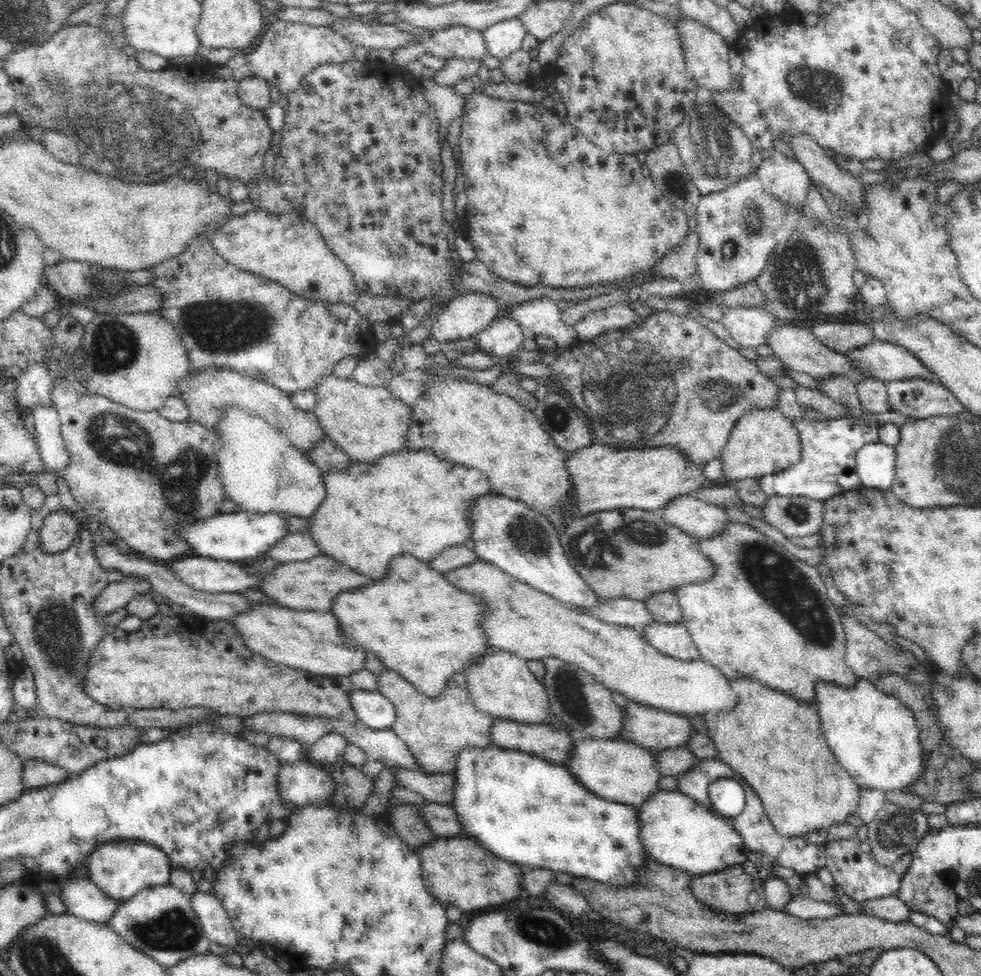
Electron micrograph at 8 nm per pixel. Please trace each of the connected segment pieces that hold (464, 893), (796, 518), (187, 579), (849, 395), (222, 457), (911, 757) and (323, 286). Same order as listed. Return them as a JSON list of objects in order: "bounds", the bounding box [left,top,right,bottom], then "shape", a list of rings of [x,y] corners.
[{"bounds":[417,836,524,913],"shape":[[[468,836],[438,837],[434,842],[422,845],[417,849],[417,852],[422,855],[423,880],[427,891],[436,900],[440,900],[448,906],[455,906],[462,913],[486,910],[486,908],[498,906],[502,902],[510,902],[510,900],[520,896],[522,887],[524,887],[524,869],[522,869],[522,865],[494,856],[478,840]]]},{"bounds":[759,496,824,538],"shape":[[[767,496],[762,508],[759,509],[762,519],[770,526],[780,530],[787,538],[806,537],[820,532],[824,522],[823,504],[824,500],[814,500],[808,497]]]},{"bounds":[167,556,264,593],"shape":[[[188,556],[187,559],[176,559],[167,564],[171,572],[188,586],[208,593],[244,593],[248,588],[258,588],[264,574],[246,574],[244,567],[234,562],[221,561],[200,556]]]},{"bounds":[814,375,866,419],"shape":[[[832,375],[819,379],[818,386],[814,390],[829,396],[834,402],[842,403],[856,419],[862,419],[859,416],[862,416],[862,412],[866,412],[858,398],[855,382],[846,375]]]},{"bounds":[215,407,327,519],"shape":[[[238,407],[232,408],[222,422],[222,430],[215,433],[224,440],[224,446],[218,452],[220,477],[233,500],[233,510],[281,512],[307,519],[326,500],[327,491],[320,468],[263,418],[250,415]]]},{"bounds":[815,678,925,794],"shape":[[[860,678],[854,687],[820,682],[816,684],[815,700],[828,746],[856,785],[885,794],[908,794],[910,784],[920,780],[925,767],[919,728],[911,709],[899,697],[888,696],[871,681]]]},{"bounds":[211,208,412,324],"shape":[[[255,208],[243,215],[236,215],[235,219],[226,222],[224,228],[215,232],[211,245],[219,256],[236,265],[236,268],[273,280],[306,297],[347,304],[370,324],[391,322],[402,316],[412,304],[410,300],[368,295],[358,290],[350,269],[328,248],[319,228],[294,210],[270,213],[266,209]]]}]

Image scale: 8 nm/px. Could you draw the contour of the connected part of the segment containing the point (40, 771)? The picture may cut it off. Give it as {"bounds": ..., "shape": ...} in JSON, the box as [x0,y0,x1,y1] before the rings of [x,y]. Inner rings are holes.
{"bounds":[23,759,70,789],"shape":[[[38,759],[24,760],[23,780],[28,789],[64,782],[70,775],[60,766]]]}

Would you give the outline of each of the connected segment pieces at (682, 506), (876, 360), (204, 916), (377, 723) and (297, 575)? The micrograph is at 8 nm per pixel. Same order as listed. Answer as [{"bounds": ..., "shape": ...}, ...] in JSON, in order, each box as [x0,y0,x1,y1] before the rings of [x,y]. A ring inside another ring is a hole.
[{"bounds":[660,493,730,540],"shape":[[[693,493],[672,499],[660,512],[668,525],[674,525],[698,540],[718,536],[730,524],[722,508],[700,502],[693,498]]]},{"bounds":[847,338,940,383],"shape":[[[876,338],[862,348],[848,351],[847,357],[857,368],[869,374],[870,379],[892,382],[906,379],[926,379],[940,383],[939,375],[932,372],[923,361],[903,345],[892,344]]]},{"bounds":[189,890,239,948],"shape":[[[196,890],[195,895],[189,895],[189,905],[194,914],[199,918],[203,933],[212,941],[224,946],[236,948],[239,944],[239,933],[234,930],[230,917],[223,904],[214,894]]]},{"bounds":[350,687,395,730],"shape":[[[352,687],[350,697],[351,704],[365,727],[372,730],[386,730],[395,723],[394,705],[377,690],[370,692]]]},{"bounds":[264,555,375,612],"shape":[[[323,555],[304,562],[280,563],[275,568],[276,576],[272,576],[264,593],[281,607],[296,610],[332,612],[334,600],[340,594],[360,591],[363,588],[370,587],[375,582],[372,578],[364,576],[363,573],[348,568],[342,561]]]}]

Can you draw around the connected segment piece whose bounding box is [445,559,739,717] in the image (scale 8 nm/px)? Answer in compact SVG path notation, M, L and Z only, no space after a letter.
M478 559L472 561L470 564L466 566L458 567L458 570L450 570L447 574L445 574L453 584L459 586L460 590L464 593L472 593L479 594L479 596L486 597L486 601L488 601L488 605L490 605L490 610L488 610L488 618L484 620L484 624L482 626L488 626L488 628L492 628L492 630L486 630L486 632L492 632L492 646L495 646L495 649L502 650L503 652L508 652L514 654L516 657L524 660L532 660L532 659L544 659L548 657L558 658L560 660L564 660L564 662L578 665L582 670L588 672L595 677L596 680L600 681L608 690L613 692L617 692L623 694L629 701L640 704L645 707L652 707L658 711L666 711L669 713L676 713L679 715L684 715L686 717L696 716L696 715L704 715L708 716L708 714L718 714L720 711L732 711L739 704L739 699L736 698L736 692L734 690L730 690L730 686L728 686L728 680L722 676L723 671L719 668L716 668L715 665L708 663L706 660L702 660L700 658L696 660L676 660L674 657L668 657L667 654L660 653L660 650L656 649L655 646L652 646L651 642L648 642L647 638L643 636L642 631L638 629L633 629L630 627L616 626L613 624L608 624L603 620L598 620L598 618L588 614L584 610L571 609L564 604L557 602L556 599L552 598L550 595L544 594L542 591L536 591L534 588L529 587L528 584L520 583L518 580L515 580L513 577L506 575L504 572L500 571L498 567L486 562L485 560Z

